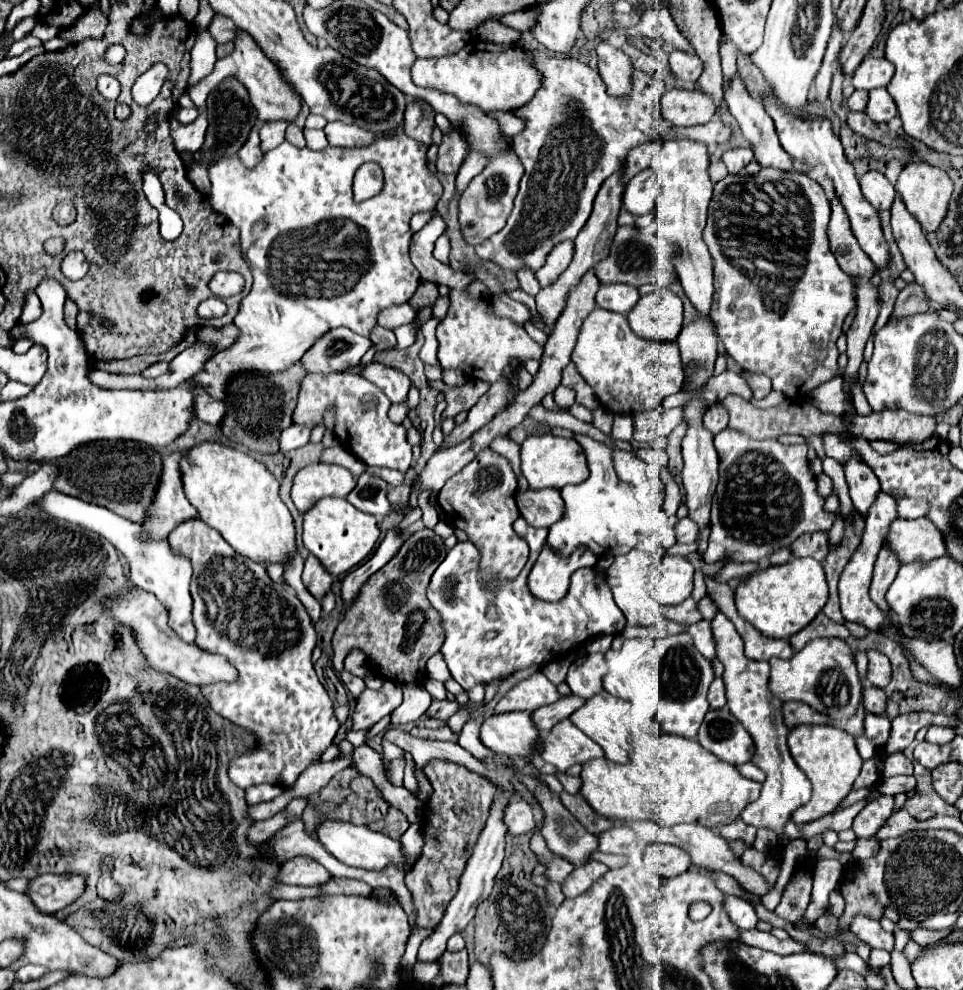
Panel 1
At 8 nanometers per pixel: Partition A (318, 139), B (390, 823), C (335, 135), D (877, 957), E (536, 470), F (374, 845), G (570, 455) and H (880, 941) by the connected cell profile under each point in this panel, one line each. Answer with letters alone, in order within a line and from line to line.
A
B
C
D
E G
F
H

